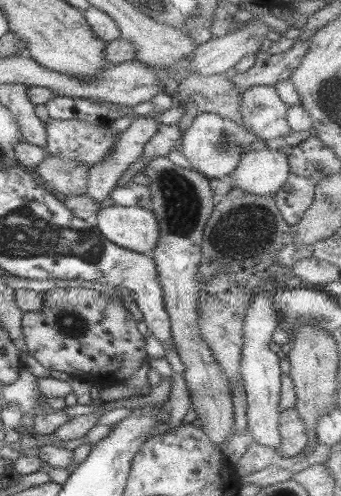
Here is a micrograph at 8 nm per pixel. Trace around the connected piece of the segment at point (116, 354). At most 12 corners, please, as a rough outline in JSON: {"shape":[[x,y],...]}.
{"shape":[[54,287],[23,313],[28,352],[72,378],[147,358],[122,304]]}

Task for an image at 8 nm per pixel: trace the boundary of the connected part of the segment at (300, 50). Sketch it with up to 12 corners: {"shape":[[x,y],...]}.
{"shape":[[310,39],[283,53],[258,53],[254,66],[230,80],[241,93],[288,80]]}

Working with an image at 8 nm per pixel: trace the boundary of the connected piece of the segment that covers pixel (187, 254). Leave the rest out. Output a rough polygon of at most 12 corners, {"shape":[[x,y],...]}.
{"shape":[[158,156],[152,259],[201,429],[233,435],[232,390],[198,329],[195,279],[218,198],[210,179]]}

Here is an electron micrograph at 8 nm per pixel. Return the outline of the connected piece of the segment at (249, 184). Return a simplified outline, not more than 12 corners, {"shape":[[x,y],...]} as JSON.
{"shape":[[264,148],[242,154],[233,188],[276,194],[288,180],[289,156]]}

